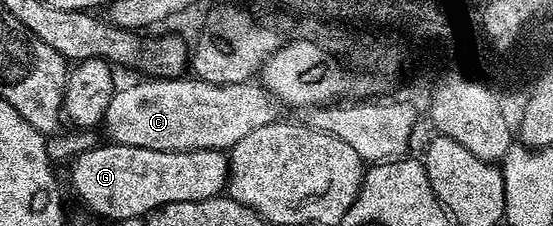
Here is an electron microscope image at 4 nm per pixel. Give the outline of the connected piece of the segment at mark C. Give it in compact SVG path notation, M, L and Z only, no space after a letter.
M196 76L146 78L143 84L114 89L103 119L103 131L110 143L159 152L188 150L232 150L243 136L278 121L278 103L256 81L239 84L211 84Z

